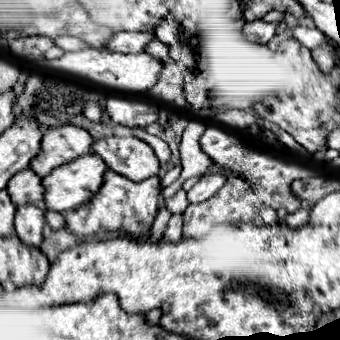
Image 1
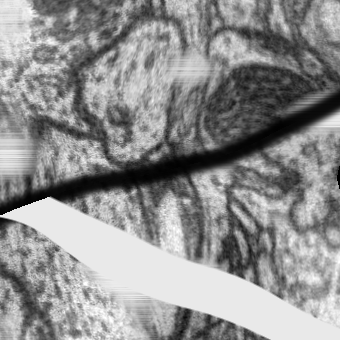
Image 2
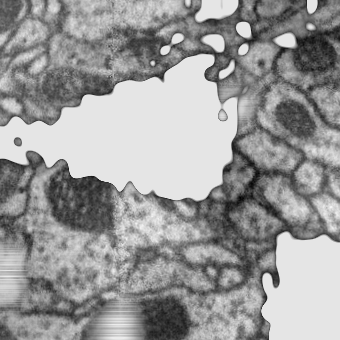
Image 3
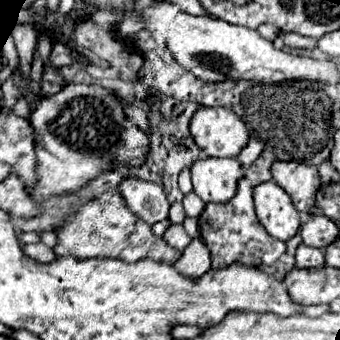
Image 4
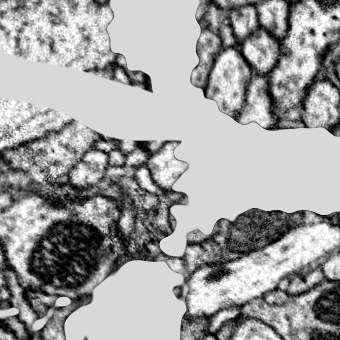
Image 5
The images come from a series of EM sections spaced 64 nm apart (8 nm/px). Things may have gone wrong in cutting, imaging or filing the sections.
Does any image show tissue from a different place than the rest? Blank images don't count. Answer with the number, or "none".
2

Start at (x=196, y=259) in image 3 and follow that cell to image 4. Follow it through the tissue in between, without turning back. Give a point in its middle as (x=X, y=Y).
(x=149, y=202)

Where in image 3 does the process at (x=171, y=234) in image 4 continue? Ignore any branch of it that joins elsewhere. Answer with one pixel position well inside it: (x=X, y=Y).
(x=227, y=277)

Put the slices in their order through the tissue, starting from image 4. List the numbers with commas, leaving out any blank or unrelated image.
4, 5, 1, 3

